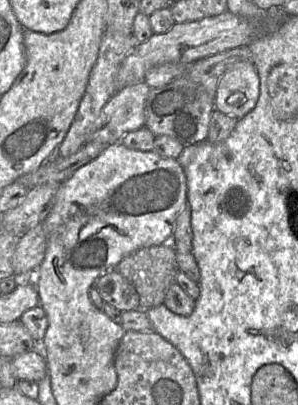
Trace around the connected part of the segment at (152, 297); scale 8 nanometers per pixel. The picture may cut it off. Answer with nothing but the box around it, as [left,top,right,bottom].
[115,243,178,311]

